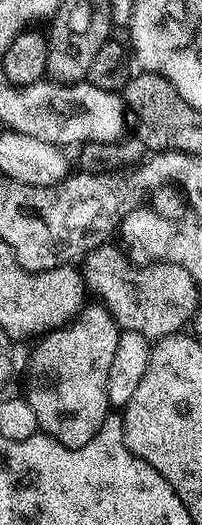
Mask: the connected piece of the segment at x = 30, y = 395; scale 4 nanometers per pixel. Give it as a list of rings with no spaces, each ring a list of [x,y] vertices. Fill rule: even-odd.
[[[93,301],[82,307],[73,322],[60,327],[58,331],[49,332],[48,335],[44,336],[44,338],[36,344],[38,347],[34,349],[33,356],[29,359],[29,368],[25,371],[25,391],[23,391],[23,398],[30,403],[31,410],[35,413],[35,417],[37,418],[37,426],[44,434],[52,435],[54,439],[57,439],[60,443],[68,447],[82,447],[83,445],[87,445],[87,441],[91,441],[91,437],[103,425],[106,415],[110,414],[111,411],[111,404],[108,397],[108,373],[110,372],[111,361],[113,361],[115,356],[119,334],[117,322],[114,321],[109,310],[101,306],[100,302]]]

